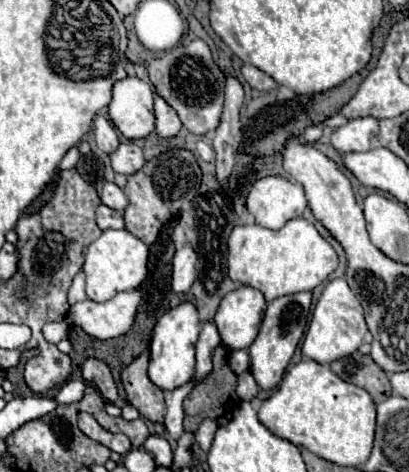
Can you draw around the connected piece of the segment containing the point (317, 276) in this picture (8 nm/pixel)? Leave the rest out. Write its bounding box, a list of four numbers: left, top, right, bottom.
[227,217,339,301]

